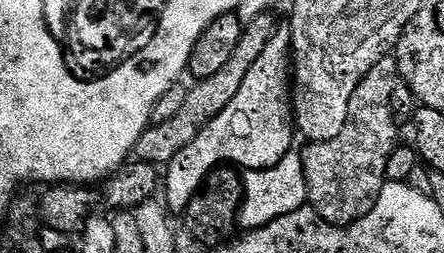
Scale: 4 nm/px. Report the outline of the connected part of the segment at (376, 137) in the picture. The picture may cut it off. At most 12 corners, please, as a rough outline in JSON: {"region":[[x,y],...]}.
{"region":[[396,57],[380,58],[335,140],[301,150],[308,205],[333,226],[375,208],[398,145]]}

